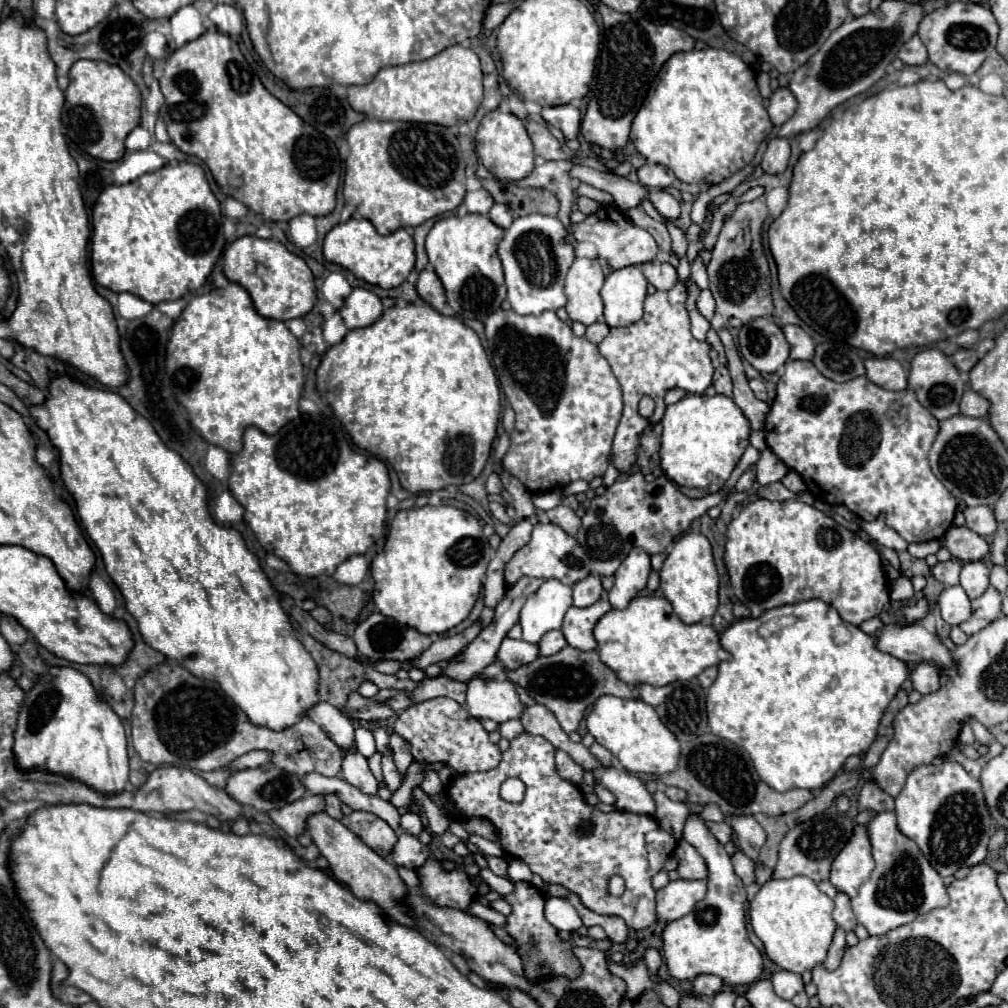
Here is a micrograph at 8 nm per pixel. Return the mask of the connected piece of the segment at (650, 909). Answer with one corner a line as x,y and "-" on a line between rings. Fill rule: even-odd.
527,732
519,734
511,740
509,748
503,752
503,758
495,770
479,772
479,774
461,774
451,782
447,788
447,796
453,802
457,814
461,812
461,818
485,818
495,824
499,830
499,840
505,852
511,856
523,860
533,874
539,874
543,882
565,886
569,892
577,894
583,906
589,910
601,914
601,916
621,916
629,928
643,930
649,928
655,918
655,888
651,886
651,878
663,868
665,860
671,856
671,852
677,846
677,840
665,832
655,818
631,814
623,810
615,810
609,813
601,812
599,808
593,808
585,802
581,790
559,776
555,768
555,748
541,736
531,736
-
517,776
527,786
525,798
519,804
505,802
499,796
499,786
511,778
-
619,874
625,880
625,894
623,896
611,896
607,892
607,878

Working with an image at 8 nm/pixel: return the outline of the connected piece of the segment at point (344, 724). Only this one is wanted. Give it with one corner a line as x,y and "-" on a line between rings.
317,702
305,712
319,728
337,744
337,746
353,746
353,722
345,718
335,706
329,702

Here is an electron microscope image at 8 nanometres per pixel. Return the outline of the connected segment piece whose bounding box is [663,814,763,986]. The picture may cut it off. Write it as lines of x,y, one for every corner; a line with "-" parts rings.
691,814
685,822
683,840
697,848
709,868
707,896
695,904
695,908
673,922
667,922
663,930
663,960
669,974
677,980
695,980
699,974
715,974
729,986
751,984
761,976
763,956
751,944
745,928
745,886
735,876
731,858
723,844
709,832
705,820
699,814

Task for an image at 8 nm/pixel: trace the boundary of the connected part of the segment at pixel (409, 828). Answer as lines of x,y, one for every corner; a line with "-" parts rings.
407,812
405,816
401,816
401,828
413,836
419,836
423,832
421,818
415,812

